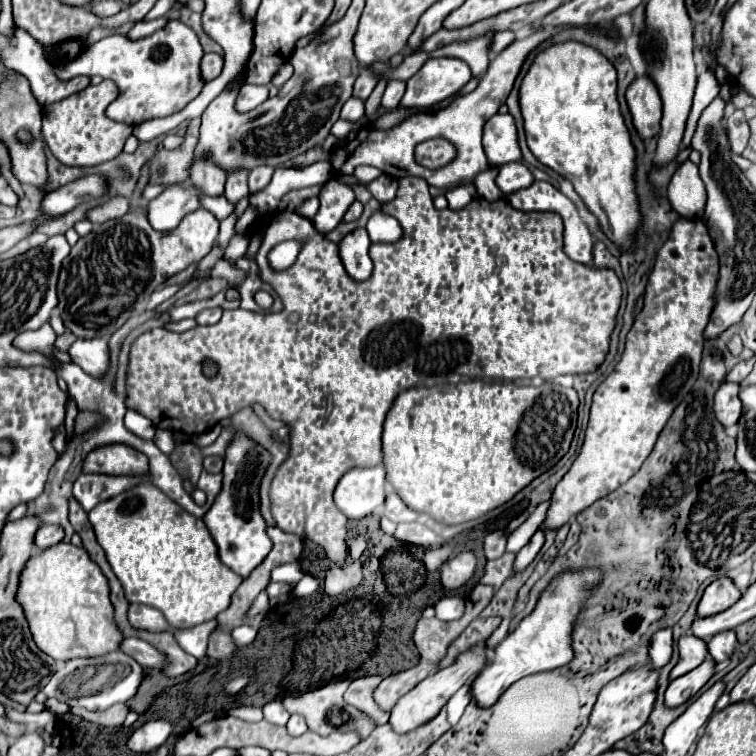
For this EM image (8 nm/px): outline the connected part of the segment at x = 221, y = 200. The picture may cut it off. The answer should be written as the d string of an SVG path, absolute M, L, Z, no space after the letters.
M219 195L219 197L203 197L201 205L203 205L205 209L213 211L219 221L225 219L229 213L233 213L233 209L235 209L235 205L233 205L231 201L227 201L225 195Z

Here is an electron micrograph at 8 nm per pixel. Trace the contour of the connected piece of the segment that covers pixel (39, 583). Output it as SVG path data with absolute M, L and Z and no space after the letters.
M61 541L47 551L35 553L19 575L19 591L15 595L27 615L33 641L53 659L105 655L117 651L123 639L113 621L107 579L83 547Z

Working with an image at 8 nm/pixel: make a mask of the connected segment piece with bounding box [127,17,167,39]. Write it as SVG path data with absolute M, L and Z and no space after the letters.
M159 17L159 19L151 19L151 21L145 21L145 19L137 21L133 25L133 29L127 33L127 37L129 39L143 39L143 37L155 33L157 29L161 29L165 23L167 23L167 17Z

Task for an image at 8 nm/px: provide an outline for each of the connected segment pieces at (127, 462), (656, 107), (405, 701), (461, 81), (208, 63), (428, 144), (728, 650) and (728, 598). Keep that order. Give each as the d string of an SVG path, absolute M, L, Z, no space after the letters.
M107 445L87 455L83 473L103 475L149 475L147 457L127 445Z
M645 75L637 77L627 93L627 105L633 117L633 125L637 129L637 135L647 141L653 139L659 133L659 121L661 121L661 99L655 91L651 79L645 79Z
M477 643L469 651L461 653L455 659L453 665L431 673L427 679L423 679L419 685L415 685L415 689L411 689L407 695L403 695L395 703L395 707L391 709L389 723L391 723L393 731L395 733L409 733L409 731L417 729L419 725L427 723L429 719L433 719L439 713L439 709L451 699L451 695L455 695L459 687L463 687L475 673L479 673L485 667L485 663L487 663L487 645L485 643Z
M429 59L409 81L401 99L403 107L431 107L455 95L471 79L471 69L461 59Z
M207 53L207 55L203 55L199 69L201 69L203 81L207 83L207 81L219 77L219 73L221 73L221 69L223 69L223 59L221 59L217 53Z
M431 139L417 145L417 161L430 169L447 165L455 156L456 149L447 139Z
M733 629L715 635L715 637L707 643L707 647L709 647L709 655L713 657L715 663L721 663L723 659L731 657L731 653L735 651L735 645L737 645L737 635L735 635Z
M719 577L705 589L697 605L697 615L709 617L709 615L721 613L729 609L733 603L737 603L739 597L741 597L741 591L735 587L735 583L729 577Z

